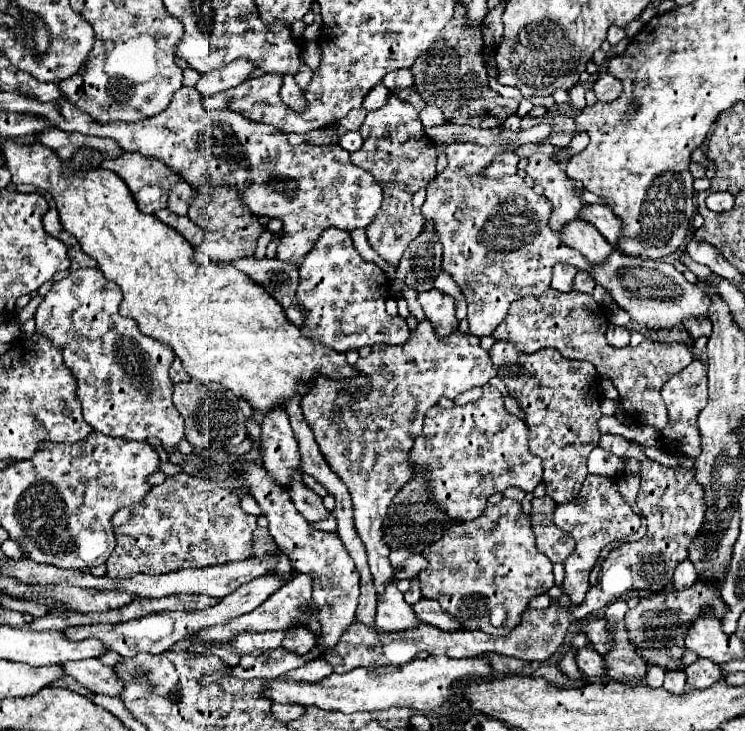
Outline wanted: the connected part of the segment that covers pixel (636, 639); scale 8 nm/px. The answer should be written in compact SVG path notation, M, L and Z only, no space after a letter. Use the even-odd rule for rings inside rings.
M697 580L693 586L685 590L663 588L639 600L635 608L625 614L625 628L629 634L629 642L635 644L635 652L645 664L657 664L663 670L683 670L683 654L685 654L685 634L691 622L699 616L713 616L723 618L729 612L729 606L721 598L721 584L717 580L705 582Z

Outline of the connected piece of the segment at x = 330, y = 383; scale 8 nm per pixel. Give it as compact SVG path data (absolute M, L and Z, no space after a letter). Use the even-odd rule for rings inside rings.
M429 318L419 320L417 328L413 330L411 338L405 344L401 344L401 346L389 346L389 344L373 346L371 354L367 358L359 358L355 362L355 368L361 370L363 374L367 374L371 380L371 394L367 400L361 400L355 406L347 406L345 410L333 410L333 394L337 394L337 390L345 384L337 384L335 380L321 376L321 378L317 378L317 390L313 390L313 394L309 394L309 398L305 398L305 402L301 402L301 408L303 408L303 418L309 424L309 428L313 430L315 440L319 444L327 464L349 488L349 494L353 498L355 528L367 548L369 568L371 568L371 574L375 580L375 590L381 596L385 592L387 584L391 584L395 580L393 566L389 564L391 550L383 542L381 526L383 526L383 518L387 514L387 506L391 504L393 496L413 476L413 468L409 466L407 456L409 456L409 450L413 448L415 438L421 434L425 412L431 406L435 406L441 396L455 400L455 396L459 396L465 390L471 390L475 386L485 386L497 372L493 372L491 358L481 348L477 336L453 330L451 334L439 338L439 334Z

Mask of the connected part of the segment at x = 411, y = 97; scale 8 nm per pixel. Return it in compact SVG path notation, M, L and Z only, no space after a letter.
M411 88L411 90L399 90L399 92L395 92L401 100L405 100L405 102L409 102L409 104L413 104L415 108L417 108L417 112L425 106L425 102L421 100L421 96Z

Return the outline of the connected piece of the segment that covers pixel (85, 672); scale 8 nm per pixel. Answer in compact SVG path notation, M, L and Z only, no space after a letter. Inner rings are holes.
M97 658L63 662L61 670L65 676L73 676L79 684L89 688L91 692L99 692L99 694L107 694L107 696L119 696L123 690L121 682L113 674L113 670L109 666L103 666Z

